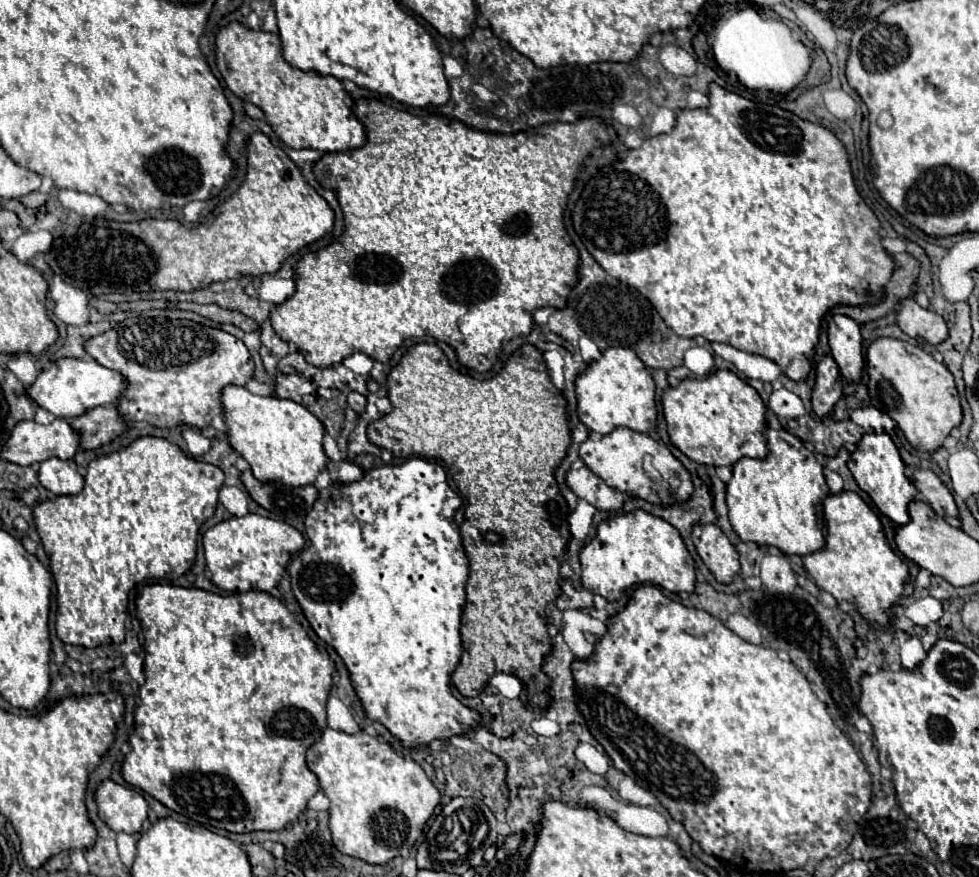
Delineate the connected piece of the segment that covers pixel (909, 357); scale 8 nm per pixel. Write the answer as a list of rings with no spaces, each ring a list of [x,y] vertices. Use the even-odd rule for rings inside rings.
[[[879,337],[867,347],[867,389],[871,405],[887,413],[919,453],[933,453],[953,427],[961,423],[959,395],[949,369],[935,361],[925,349]]]

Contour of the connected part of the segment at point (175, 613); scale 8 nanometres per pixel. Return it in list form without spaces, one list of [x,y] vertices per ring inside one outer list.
[[[151,583],[145,585],[137,595],[137,619],[143,631],[143,653],[145,653],[145,683],[139,689],[139,705],[135,707],[135,727],[129,737],[131,751],[125,755],[121,765],[123,779],[149,793],[153,799],[169,807],[171,811],[213,829],[223,829],[231,833],[251,833],[251,831],[279,831],[293,819],[297,819],[307,801],[319,791],[317,777],[305,765],[305,751],[321,737],[327,727],[325,721],[325,703],[331,689],[331,659],[326,652],[321,652],[309,639],[307,631],[293,619],[283,601],[273,599],[263,591],[249,591],[241,595],[217,595],[195,587],[177,587],[177,585],[161,585]]]

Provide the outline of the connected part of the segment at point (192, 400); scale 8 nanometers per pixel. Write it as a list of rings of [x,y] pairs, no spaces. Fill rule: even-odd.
[[[129,315],[117,327],[87,339],[85,351],[99,365],[115,369],[125,377],[127,387],[115,401],[119,415],[125,421],[147,421],[155,427],[207,427],[215,415],[221,415],[221,389],[225,385],[245,385],[253,377],[253,359],[243,341],[221,329],[205,327],[193,321]]]

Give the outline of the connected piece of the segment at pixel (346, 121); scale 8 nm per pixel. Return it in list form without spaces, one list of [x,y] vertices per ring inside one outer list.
[[[233,21],[217,33],[215,63],[225,77],[233,75],[233,93],[257,105],[287,147],[333,153],[357,149],[365,143],[365,129],[353,115],[341,81],[331,75],[301,71],[289,65],[283,59],[281,41],[277,35],[253,31]]]

